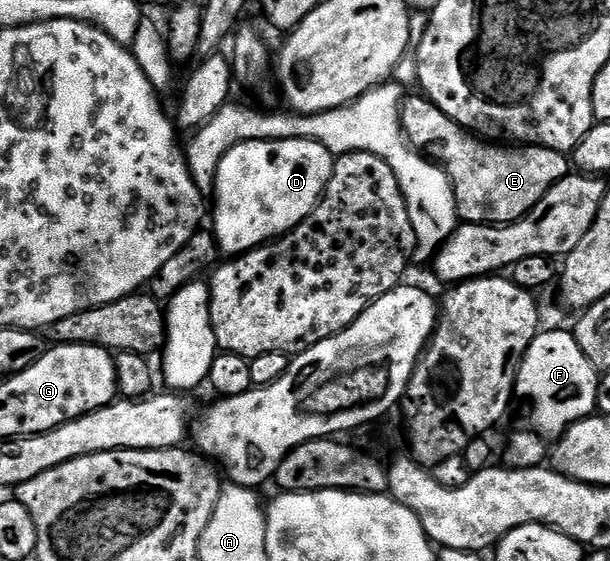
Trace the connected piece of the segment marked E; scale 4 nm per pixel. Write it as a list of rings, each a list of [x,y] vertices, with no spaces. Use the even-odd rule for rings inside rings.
[[[423,96],[405,97],[400,108],[400,126],[412,149],[442,163],[454,188],[456,213],[464,222],[516,222],[570,172],[567,153],[545,146],[493,144],[450,120],[442,108]]]

